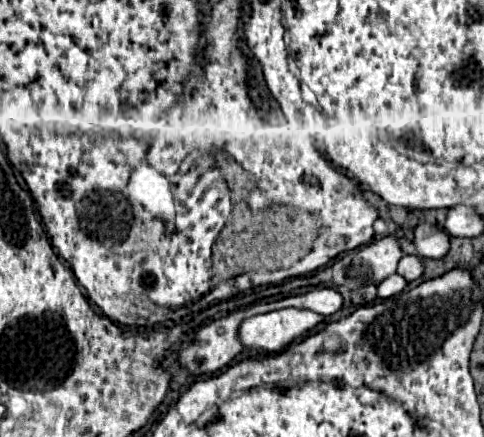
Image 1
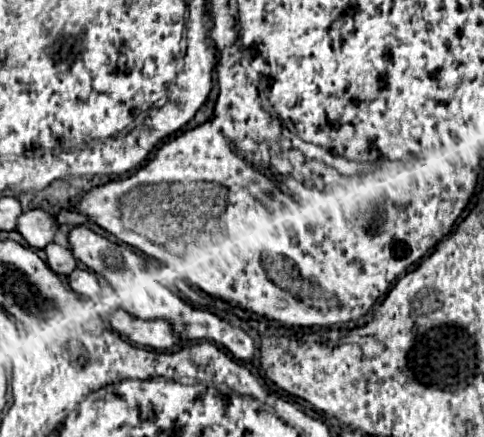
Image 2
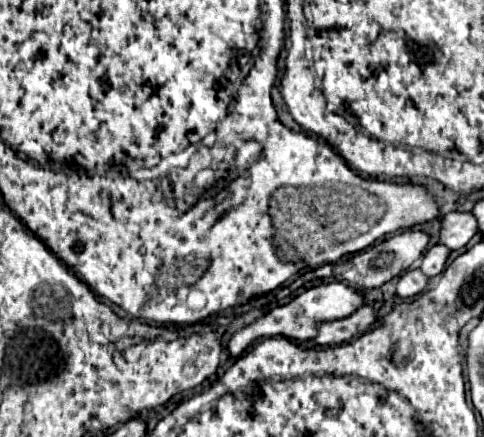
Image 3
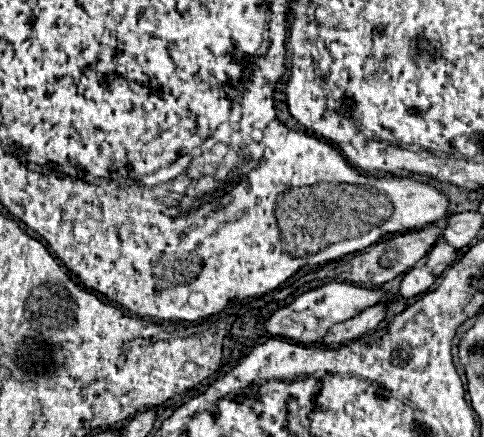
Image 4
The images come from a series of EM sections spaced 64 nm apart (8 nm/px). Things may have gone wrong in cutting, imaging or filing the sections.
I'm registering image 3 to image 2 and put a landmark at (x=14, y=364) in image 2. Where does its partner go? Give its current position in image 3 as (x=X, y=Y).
(x=461, y=364)

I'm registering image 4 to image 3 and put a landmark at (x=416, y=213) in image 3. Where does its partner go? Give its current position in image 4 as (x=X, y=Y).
(x=416, y=213)

